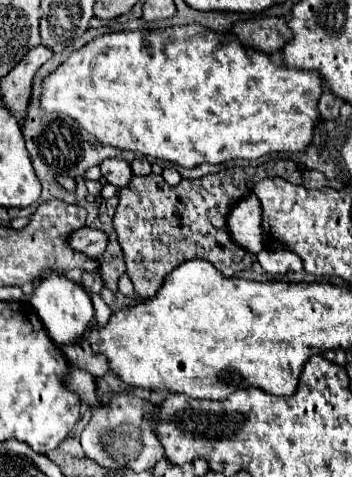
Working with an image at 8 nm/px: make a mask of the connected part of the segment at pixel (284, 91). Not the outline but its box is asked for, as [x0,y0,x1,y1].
[40,23,322,167]

